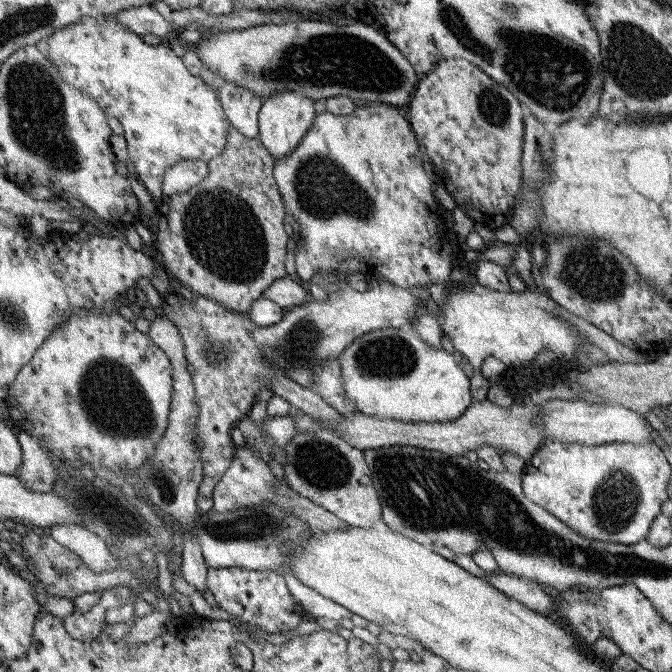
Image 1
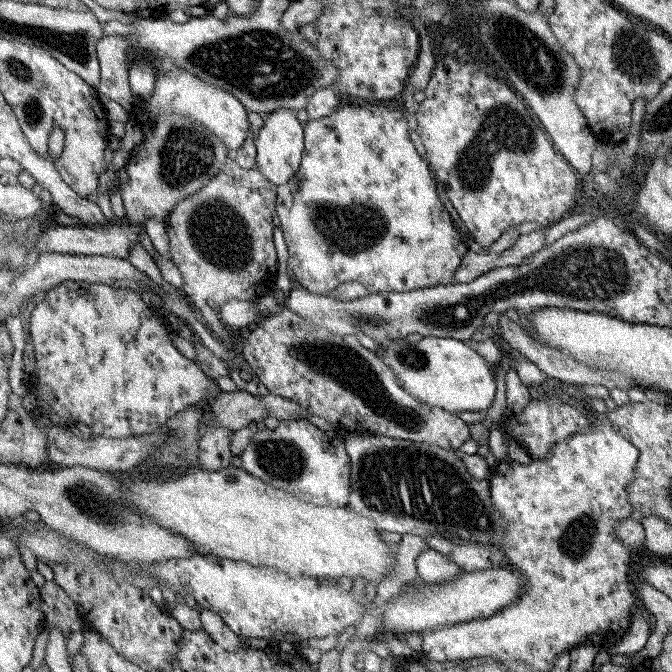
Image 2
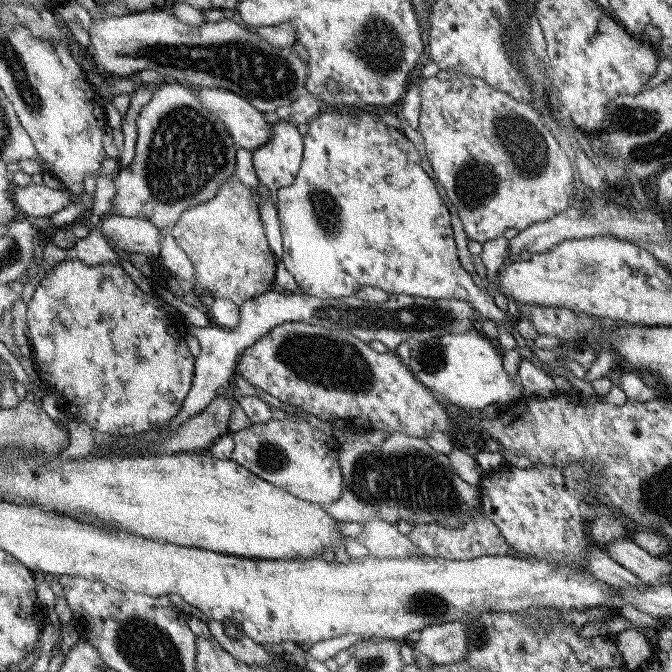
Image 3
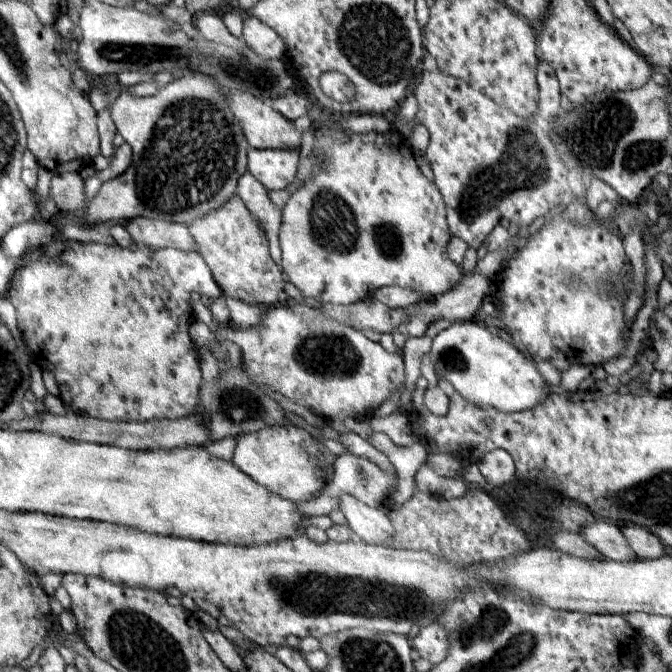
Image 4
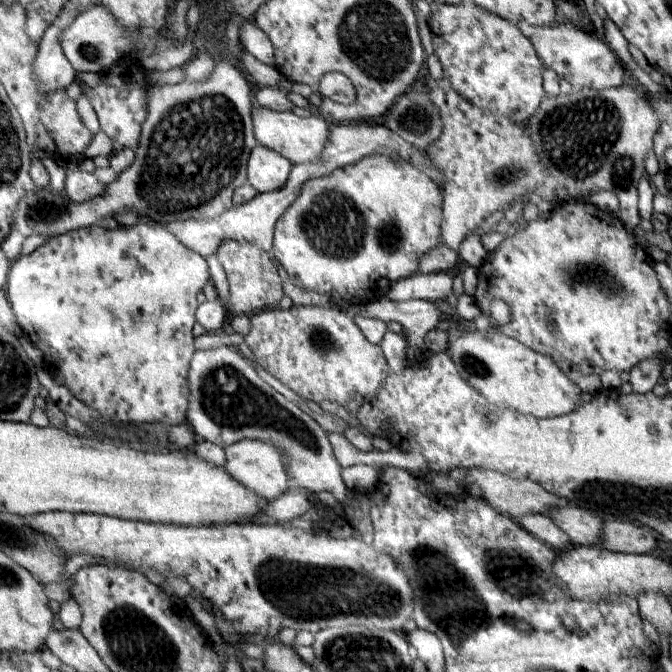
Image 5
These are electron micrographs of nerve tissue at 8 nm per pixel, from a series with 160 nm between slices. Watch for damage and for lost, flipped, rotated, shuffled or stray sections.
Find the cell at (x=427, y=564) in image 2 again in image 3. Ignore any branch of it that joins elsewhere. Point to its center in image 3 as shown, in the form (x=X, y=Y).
(x=382, y=539)

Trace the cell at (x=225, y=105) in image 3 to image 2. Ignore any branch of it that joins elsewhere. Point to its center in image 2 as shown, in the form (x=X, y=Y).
(x=180, y=92)

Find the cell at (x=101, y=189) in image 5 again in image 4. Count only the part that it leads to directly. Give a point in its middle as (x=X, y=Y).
(x=68, y=191)

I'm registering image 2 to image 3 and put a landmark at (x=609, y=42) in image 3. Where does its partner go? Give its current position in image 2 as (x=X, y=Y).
(x=609, y=42)

